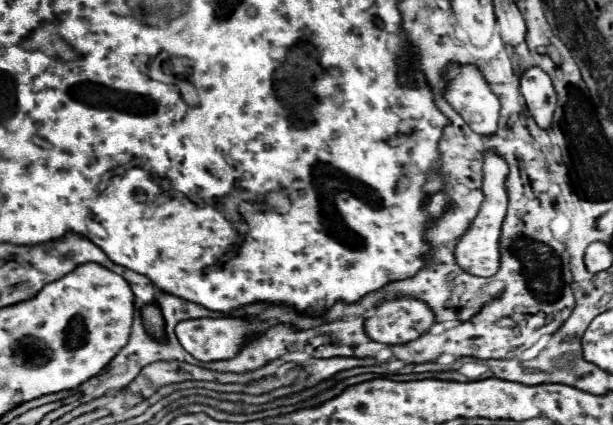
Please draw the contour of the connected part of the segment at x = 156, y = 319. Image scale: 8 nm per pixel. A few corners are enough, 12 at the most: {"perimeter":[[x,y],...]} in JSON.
{"perimeter":[[156,304],[141,309],[147,332],[164,336],[165,322]]}

